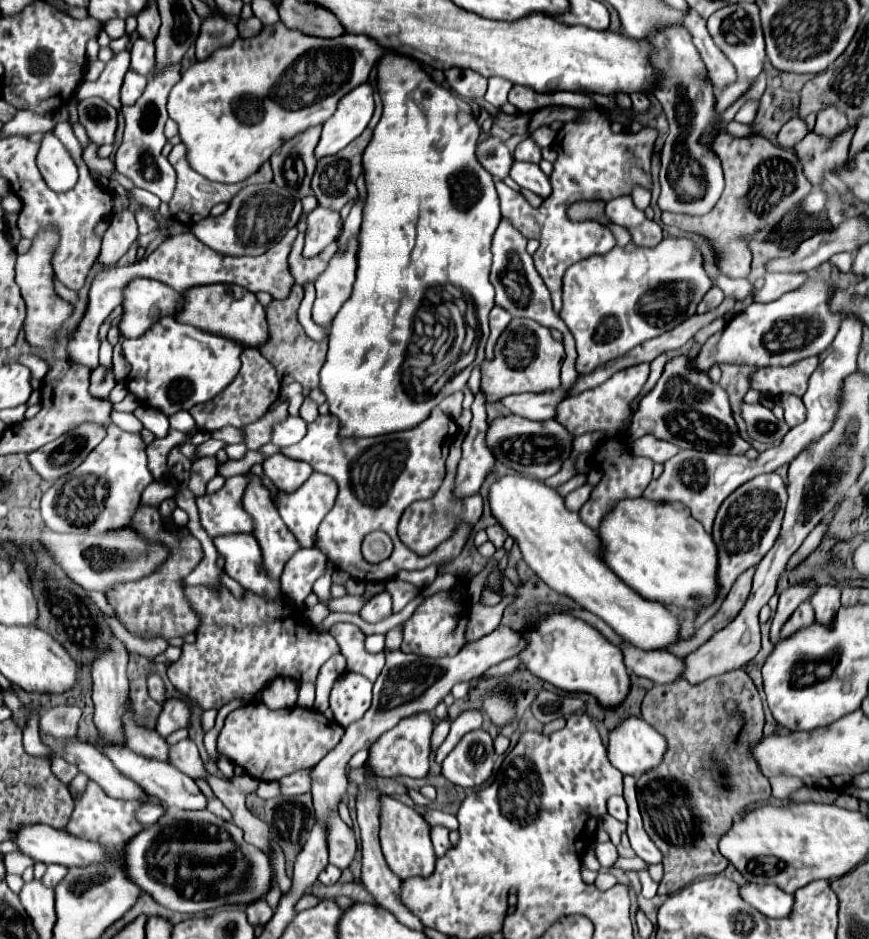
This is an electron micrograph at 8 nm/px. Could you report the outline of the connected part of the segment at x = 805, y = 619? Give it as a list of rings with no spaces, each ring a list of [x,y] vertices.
[[[806,600],[806,602],[802,602],[800,606],[798,606],[798,610],[790,616],[790,620],[784,624],[784,628],[782,628],[782,638],[786,640],[788,636],[792,636],[792,632],[798,632],[800,628],[808,628],[808,624],[812,624],[814,622],[814,610],[812,610],[812,606],[810,606],[810,602]]]

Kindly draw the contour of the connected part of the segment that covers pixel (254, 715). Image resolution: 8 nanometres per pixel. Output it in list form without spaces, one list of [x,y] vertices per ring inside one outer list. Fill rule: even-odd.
[[[250,702],[228,714],[218,736],[218,750],[234,764],[242,766],[252,778],[272,782],[302,768],[318,764],[342,738],[344,728],[326,720],[314,708],[302,710],[298,706],[268,710],[260,702]]]

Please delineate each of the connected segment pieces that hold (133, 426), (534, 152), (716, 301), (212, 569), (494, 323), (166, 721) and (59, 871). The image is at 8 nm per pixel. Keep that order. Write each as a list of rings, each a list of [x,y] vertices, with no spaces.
[[[112,410],[112,422],[118,424],[120,428],[128,430],[128,432],[140,432],[142,430],[142,422],[134,414],[128,414],[128,412]]]
[[[526,138],[526,140],[522,140],[516,146],[514,158],[522,160],[522,162],[534,162],[534,164],[538,164],[542,160],[542,154],[540,154],[540,148],[536,146],[536,142],[532,138]]]
[[[714,286],[714,288],[704,296],[704,300],[700,302],[698,312],[712,312],[712,308],[718,308],[718,306],[720,306],[720,300],[724,300],[724,294],[722,294],[722,290],[720,290],[718,286]]]
[[[194,514],[194,536],[200,540],[202,548],[204,548],[204,558],[202,562],[194,568],[192,574],[186,576],[186,584],[204,584],[204,586],[214,586],[214,588],[222,588],[222,582],[220,582],[220,574],[222,570],[216,566],[216,558],[218,558],[218,552],[216,552],[216,546],[212,542],[212,538],[204,532],[204,528],[200,528],[200,520],[198,520],[198,514]]]
[[[494,306],[490,312],[490,338],[486,344],[486,360],[492,360],[492,352],[494,352],[494,344],[500,338],[500,334],[504,332],[504,328],[510,324],[512,316],[508,312],[504,312],[504,308]]]
[[[166,698],[162,704],[162,712],[156,720],[156,732],[162,738],[166,738],[168,734],[172,734],[180,728],[188,728],[190,716],[192,716],[192,710],[190,710],[186,698]]]
[[[48,864],[48,870],[46,870],[42,882],[44,882],[46,886],[54,888],[54,886],[66,876],[66,872],[68,872],[68,868],[64,868],[62,864]]]

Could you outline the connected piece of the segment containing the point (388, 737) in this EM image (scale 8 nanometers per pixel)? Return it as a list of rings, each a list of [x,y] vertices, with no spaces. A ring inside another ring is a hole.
[[[416,714],[404,718],[394,730],[382,734],[370,748],[368,762],[372,770],[380,778],[392,776],[410,776],[410,778],[424,778],[428,774],[428,758],[430,758],[430,734],[432,734],[432,718],[428,714]]]

